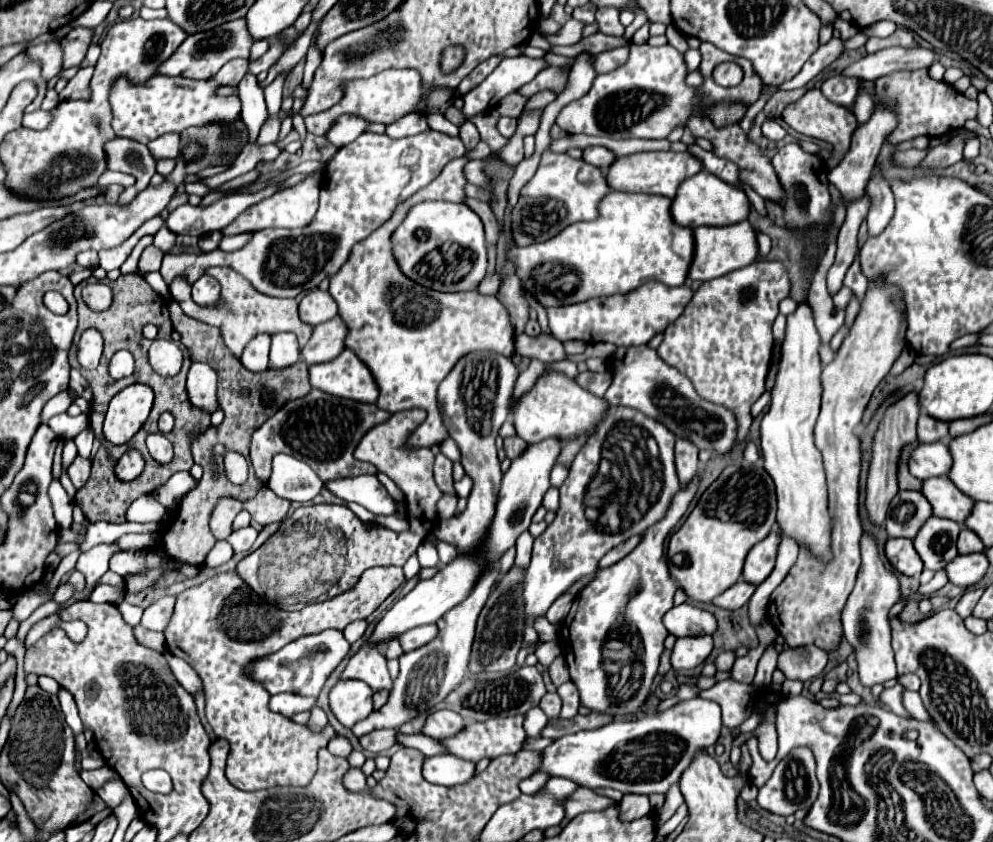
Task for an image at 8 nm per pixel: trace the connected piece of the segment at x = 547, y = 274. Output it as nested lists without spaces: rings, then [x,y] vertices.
[[[610,192],[598,204],[596,220],[570,224],[566,226],[566,230],[562,230],[562,234],[556,234],[546,242],[524,248],[512,248],[508,250],[508,260],[514,262],[516,276],[520,278],[524,290],[534,296],[544,308],[578,304],[598,296],[628,294],[648,280],[658,280],[666,286],[682,286],[686,282],[686,274],[692,262],[694,238],[690,228],[682,228],[672,222],[670,202],[672,200],[666,196]]]

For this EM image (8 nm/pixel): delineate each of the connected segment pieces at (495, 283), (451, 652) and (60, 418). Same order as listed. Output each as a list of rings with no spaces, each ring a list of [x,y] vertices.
[[[494,272],[492,276],[486,276],[486,278],[482,280],[482,284],[478,286],[478,292],[486,295],[496,294],[498,286],[500,286],[500,276]]]
[[[494,564],[486,566],[482,572],[482,578],[476,582],[474,590],[466,596],[466,602],[460,602],[454,606],[454,610],[448,610],[438,622],[438,638],[430,640],[426,646],[412,650],[410,654],[400,656],[400,674],[394,680],[394,692],[390,694],[386,706],[378,712],[372,712],[368,718],[356,722],[352,728],[354,736],[364,736],[372,730],[378,728],[400,728],[404,722],[412,720],[414,716],[432,710],[438,702],[442,702],[448,692],[452,692],[462,678],[466,676],[468,662],[470,662],[470,650],[474,642],[474,630],[476,630],[476,620],[482,610],[482,606],[488,600],[488,594],[492,590],[492,584],[498,580],[498,568]]]
[[[56,414],[48,420],[48,426],[60,436],[60,438],[74,438],[80,430],[88,426],[88,418],[84,414],[72,418],[68,414]]]

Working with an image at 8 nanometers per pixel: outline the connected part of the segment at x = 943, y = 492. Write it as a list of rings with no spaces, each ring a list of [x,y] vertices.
[[[946,476],[922,480],[920,492],[930,502],[932,514],[960,522],[960,524],[964,522],[964,518],[970,514],[970,510],[974,506],[974,500],[970,500],[966,494],[962,494]]]

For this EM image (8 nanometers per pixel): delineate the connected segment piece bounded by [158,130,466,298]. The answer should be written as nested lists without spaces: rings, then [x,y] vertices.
[[[426,130],[400,140],[392,140],[386,134],[360,134],[354,142],[342,146],[326,164],[320,208],[308,226],[292,230],[266,228],[254,232],[248,244],[234,252],[212,250],[206,254],[166,254],[158,272],[170,286],[176,276],[194,284],[210,266],[230,266],[266,296],[296,298],[314,290],[324,278],[336,274],[348,260],[356,242],[382,226],[396,204],[428,186],[450,160],[464,156],[464,152],[466,148],[460,138],[436,130]]]

